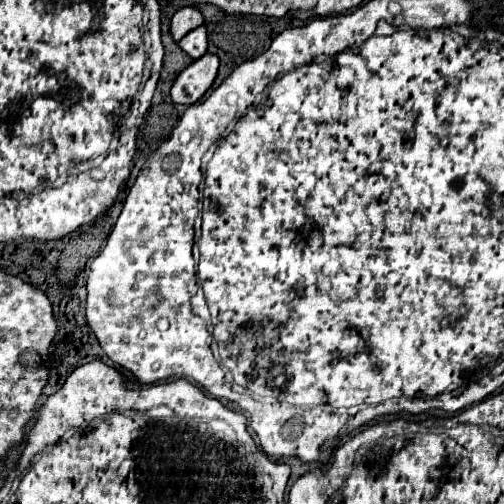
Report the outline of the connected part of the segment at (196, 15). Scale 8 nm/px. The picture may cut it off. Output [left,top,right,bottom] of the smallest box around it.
[171,6,203,42]

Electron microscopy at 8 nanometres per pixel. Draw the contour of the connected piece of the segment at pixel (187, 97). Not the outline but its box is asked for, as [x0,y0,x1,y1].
[171,54,219,104]

